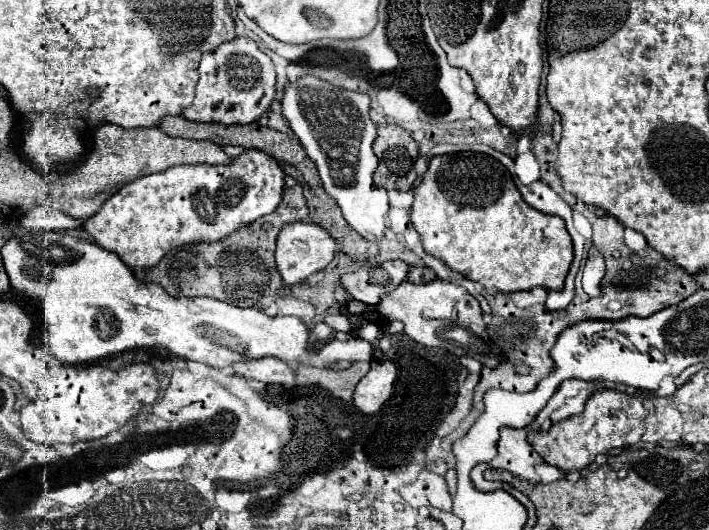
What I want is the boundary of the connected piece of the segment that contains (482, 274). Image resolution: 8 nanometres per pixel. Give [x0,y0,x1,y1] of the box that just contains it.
[412,151,574,293]

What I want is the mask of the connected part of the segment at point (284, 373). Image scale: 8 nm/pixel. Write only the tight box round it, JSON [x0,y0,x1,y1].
[232,359,294,387]

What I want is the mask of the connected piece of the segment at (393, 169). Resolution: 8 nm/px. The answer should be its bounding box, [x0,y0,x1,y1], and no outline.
[374,125,420,191]

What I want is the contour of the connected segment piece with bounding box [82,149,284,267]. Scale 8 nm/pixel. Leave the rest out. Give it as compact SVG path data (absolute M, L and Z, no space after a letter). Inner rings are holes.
M246 149L230 165L178 165L162 173L140 177L112 195L96 215L84 221L82 229L92 235L100 247L114 251L128 267L152 267L172 247L192 241L216 241L258 217L270 215L280 205L282 191L284 171L276 159L264 151Z

